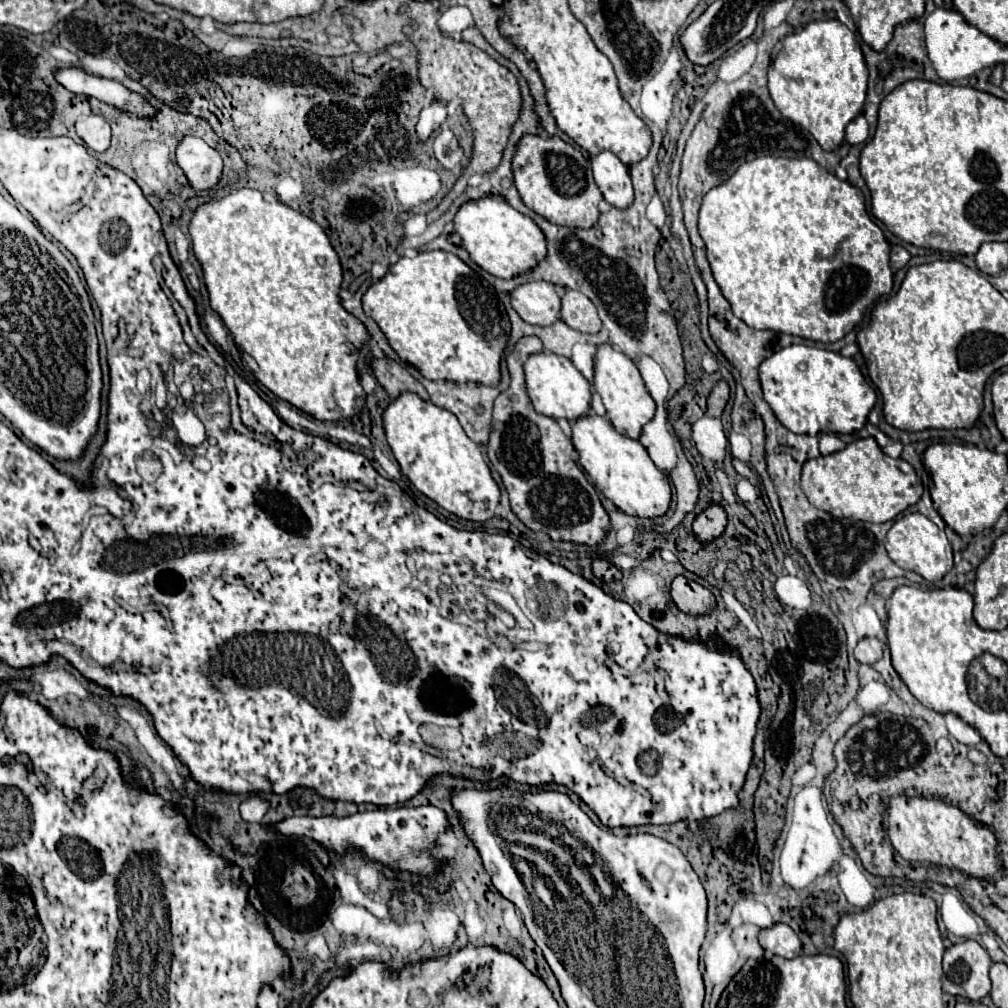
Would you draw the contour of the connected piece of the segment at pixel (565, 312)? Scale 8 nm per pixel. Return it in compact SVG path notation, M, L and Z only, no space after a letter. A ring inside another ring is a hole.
M566 288L562 296L562 310L560 318L574 330L580 332L598 332L600 330L600 318L596 314L596 306L590 302L588 296L584 296L580 290Z

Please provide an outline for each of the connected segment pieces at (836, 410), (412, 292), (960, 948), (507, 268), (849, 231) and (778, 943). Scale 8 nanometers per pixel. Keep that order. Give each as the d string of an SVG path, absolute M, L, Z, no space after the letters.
M792 344L788 348L778 350L770 358L766 358L760 364L760 384L764 390L764 400L770 404L774 410L776 418L794 434L852 434L860 430L866 424L868 412L872 410L876 402L876 392L872 386L866 382L862 370L852 358L846 358L838 352L830 350L820 350L820 348L810 348L804 344Z
M444 250L420 252L414 258L400 258L362 296L364 314L386 334L402 362L412 364L428 380L450 380L458 384L478 382L494 386L500 382L500 358L510 336L510 320L504 304L488 280L466 266L456 254Z
M964 940L952 944L944 952L944 992L962 996L972 1002L982 1000L990 992L988 970L992 960L976 940Z
M478 198L462 204L454 216L454 228L462 238L462 248L486 272L498 278L512 278L528 272L546 258L546 238L542 230L524 214L514 210L506 200Z
M756 158L752 162L744 162L728 180L724 180L720 186L714 186L702 202L700 208L700 236L706 242L706 252L708 252L708 262L714 274L716 284L720 286L724 298L730 302L732 312L744 320L750 328L758 330L774 330L774 332L784 332L816 342L836 342L842 340L860 320L864 318L866 310L884 294L890 294L894 286L894 272L890 266L890 244L884 238L882 230L870 220L866 206L864 206L864 194L852 186L846 180L838 180L832 172L826 168L818 166L812 158Z
M774 924L772 928L760 930L758 940L764 950L770 950L772 954L778 954L782 958L794 958L802 950L800 938L788 924Z

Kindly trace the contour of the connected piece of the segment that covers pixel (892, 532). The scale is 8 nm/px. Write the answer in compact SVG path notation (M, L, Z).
M918 512L906 514L894 522L894 526L886 534L886 552L900 568L912 570L930 582L942 580L946 572L954 567L952 546L945 532Z

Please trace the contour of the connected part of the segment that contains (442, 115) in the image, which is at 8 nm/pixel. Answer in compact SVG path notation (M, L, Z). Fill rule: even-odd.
M430 102L426 108L422 108L418 124L416 124L416 134L418 140L424 142L428 136L446 120L446 102Z

